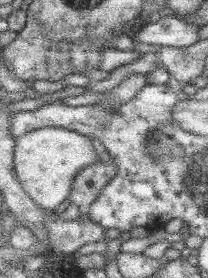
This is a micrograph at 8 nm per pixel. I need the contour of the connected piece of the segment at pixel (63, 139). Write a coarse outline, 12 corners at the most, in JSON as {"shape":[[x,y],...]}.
{"shape":[[49,126],[18,139],[16,169],[47,212],[101,161],[92,137]]}

